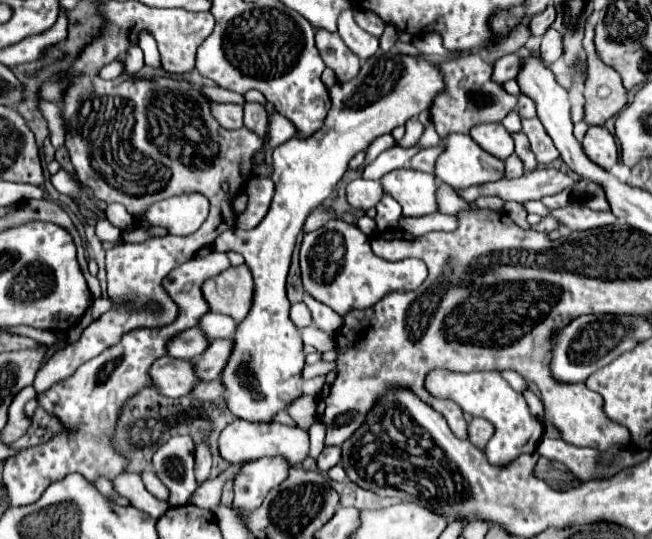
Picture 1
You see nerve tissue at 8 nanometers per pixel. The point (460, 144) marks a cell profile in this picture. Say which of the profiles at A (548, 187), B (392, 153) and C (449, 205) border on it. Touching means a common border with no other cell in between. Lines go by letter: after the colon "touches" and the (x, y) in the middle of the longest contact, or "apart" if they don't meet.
A: touches (479, 184)
B: apart
C: touches (447, 184)

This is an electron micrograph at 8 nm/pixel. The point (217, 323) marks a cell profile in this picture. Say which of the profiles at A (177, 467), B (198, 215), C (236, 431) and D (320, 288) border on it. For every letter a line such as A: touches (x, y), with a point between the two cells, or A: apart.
A: apart
B: apart
C: apart
D: apart

